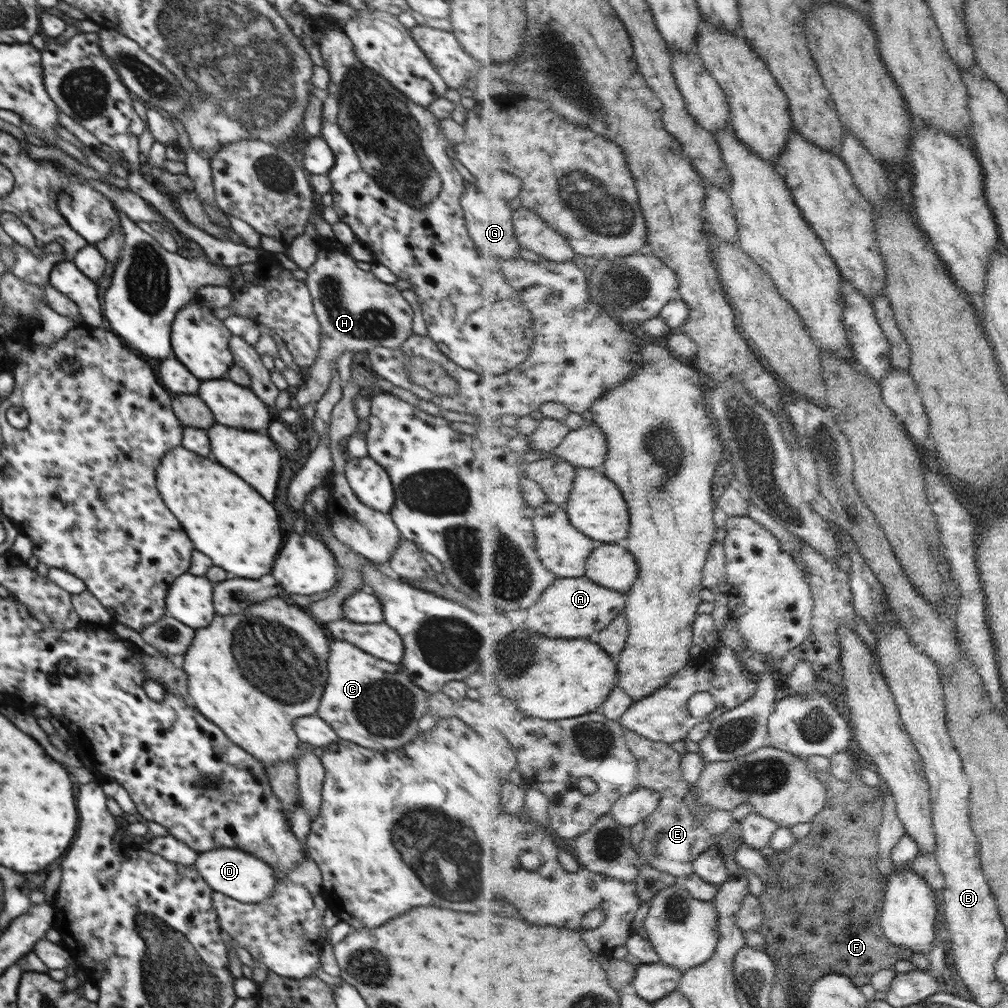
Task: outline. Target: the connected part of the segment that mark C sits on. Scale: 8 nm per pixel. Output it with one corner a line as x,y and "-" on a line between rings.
334,638
329,646
327,671
329,674
317,716
328,723
342,741
352,742
370,750
396,751
412,742
413,737
420,733
418,722
428,712
427,702
432,694
412,683
401,663
386,662
345,640

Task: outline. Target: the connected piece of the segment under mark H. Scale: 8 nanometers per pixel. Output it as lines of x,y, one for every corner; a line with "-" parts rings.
320,250
314,265
305,271
308,274
308,278
304,282
310,291
314,312
319,320
321,331
318,358
312,366
309,366
310,378
302,383
302,390
298,389
296,405
301,408
300,410
306,404
317,403
328,390
328,385
332,382
331,366
343,352
355,354
361,350
369,351
377,347
398,349
412,335
412,318
414,318
412,306
402,297
401,291
396,289
394,284
380,282
371,271
364,272
364,270
358,268
356,260
353,260
352,257
348,258
348,256
338,254
338,252

